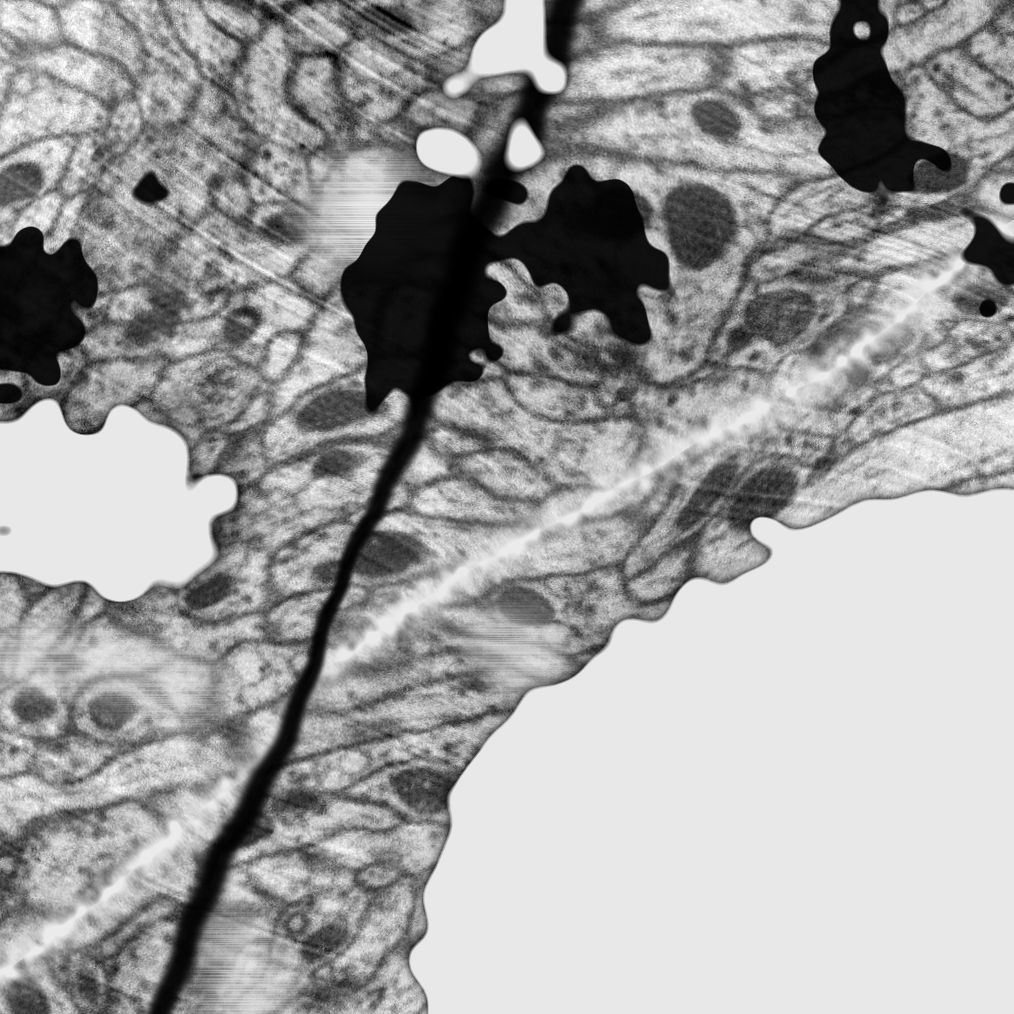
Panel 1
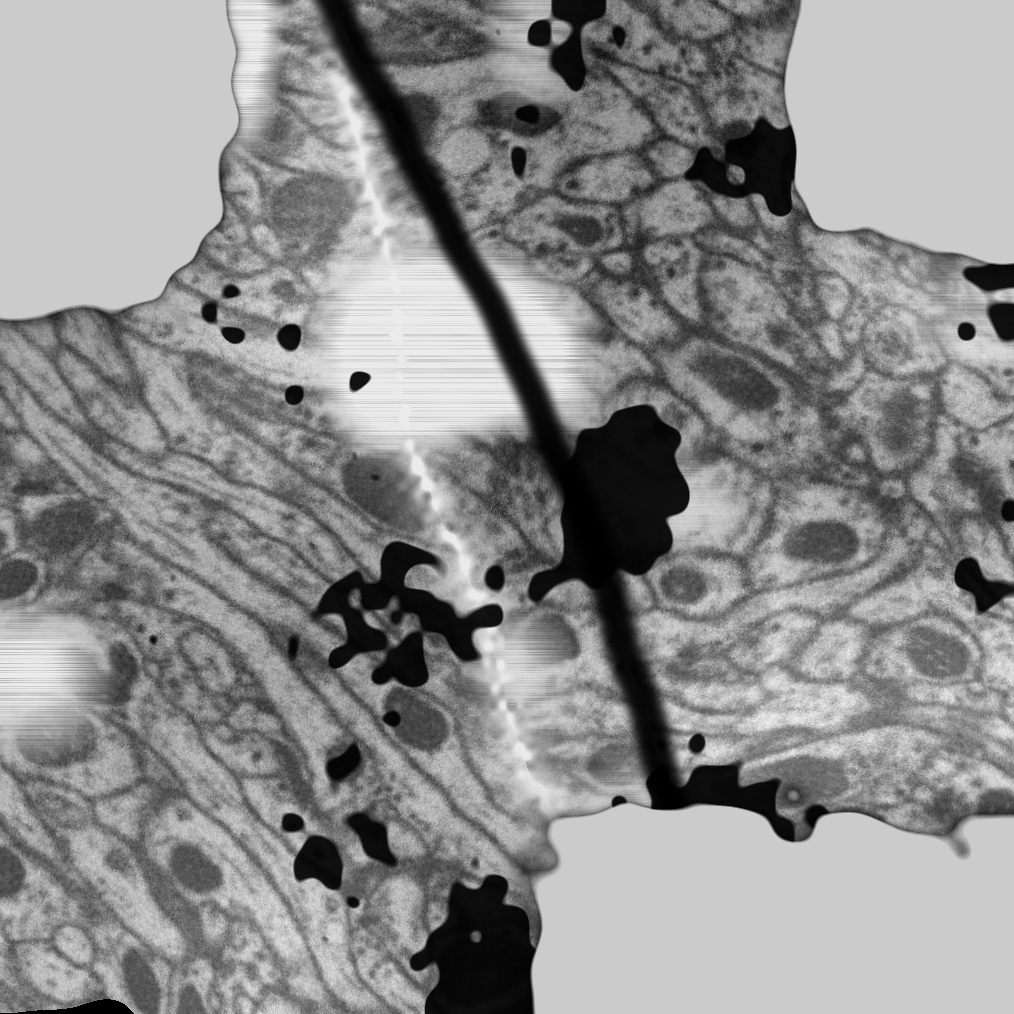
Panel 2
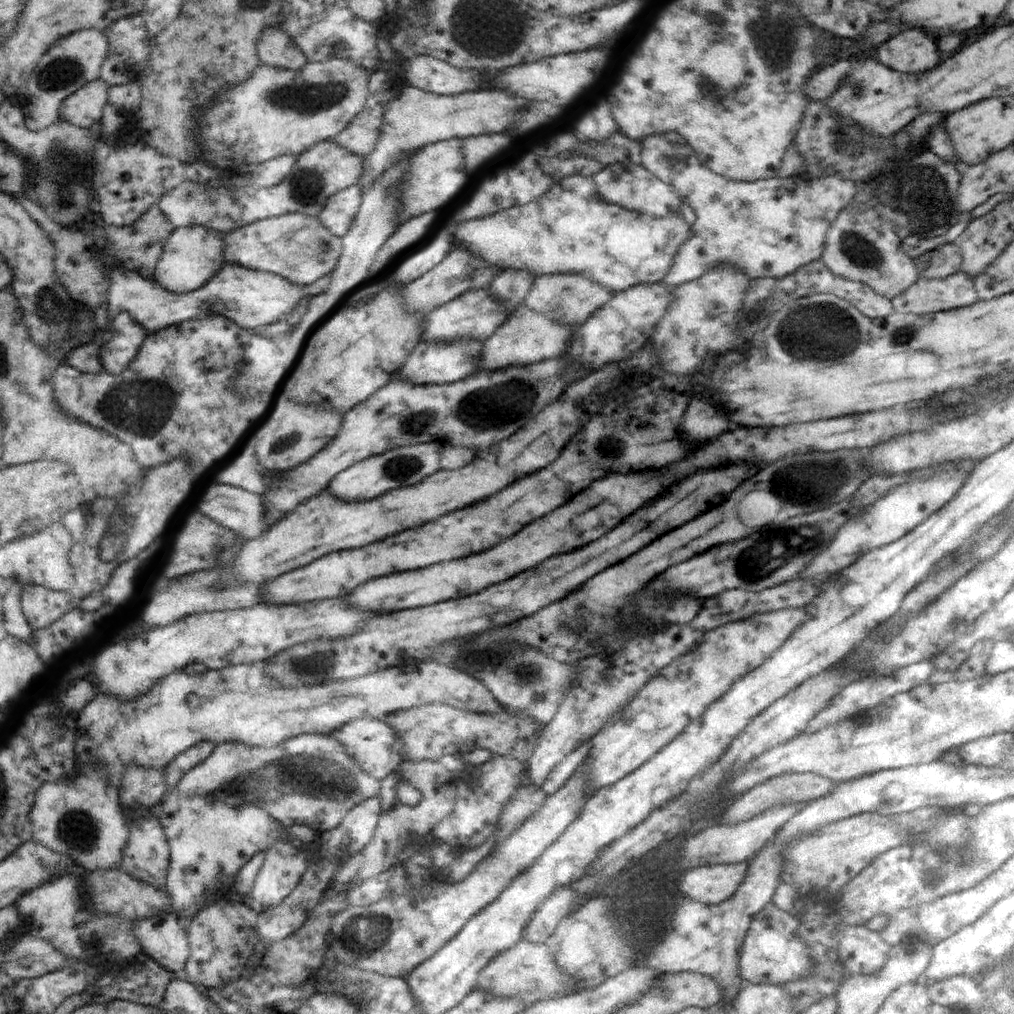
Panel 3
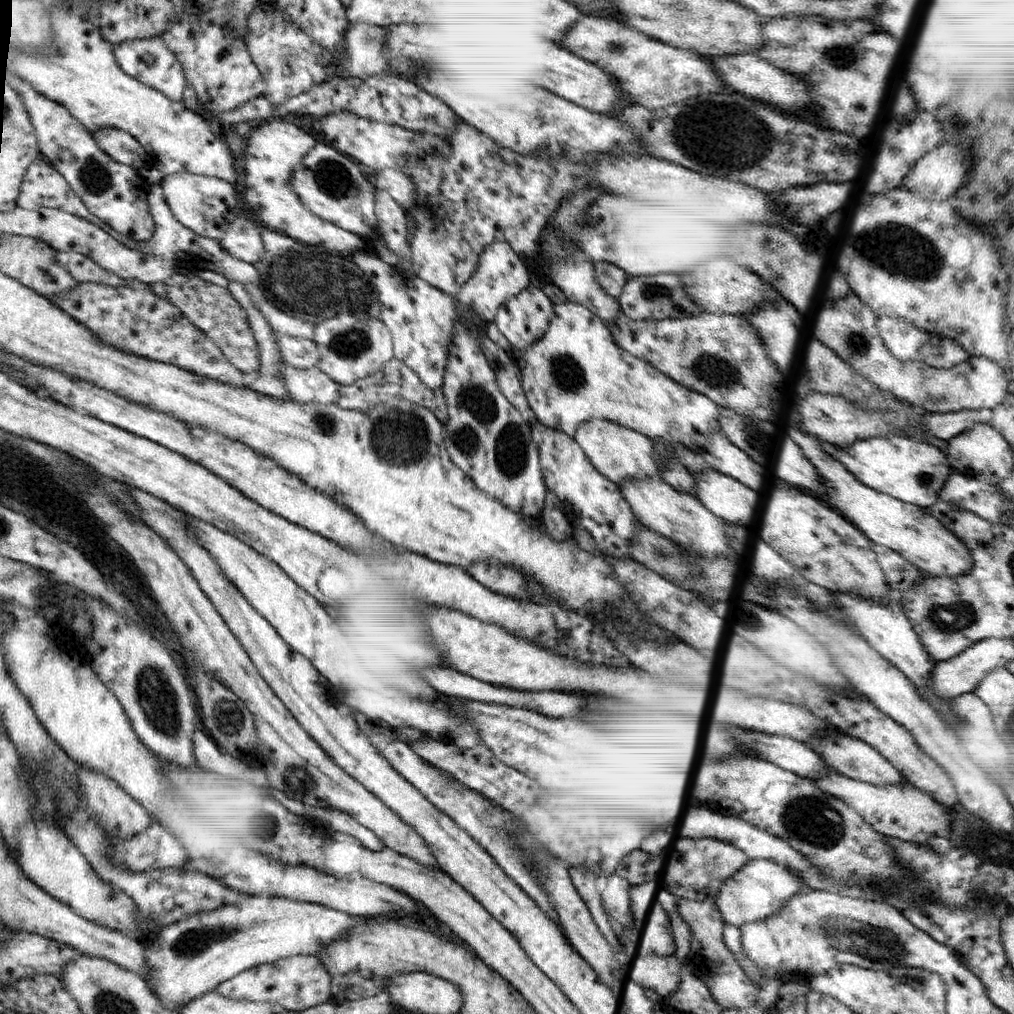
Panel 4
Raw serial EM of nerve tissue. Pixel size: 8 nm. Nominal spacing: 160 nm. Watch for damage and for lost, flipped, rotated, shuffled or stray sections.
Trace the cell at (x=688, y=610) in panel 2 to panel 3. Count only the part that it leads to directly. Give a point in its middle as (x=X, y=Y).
(x=409, y=466)

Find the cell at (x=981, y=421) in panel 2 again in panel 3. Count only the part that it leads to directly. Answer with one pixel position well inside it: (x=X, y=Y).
(x=252, y=299)

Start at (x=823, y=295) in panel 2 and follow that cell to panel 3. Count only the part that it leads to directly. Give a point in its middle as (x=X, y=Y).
(x=339, y=215)

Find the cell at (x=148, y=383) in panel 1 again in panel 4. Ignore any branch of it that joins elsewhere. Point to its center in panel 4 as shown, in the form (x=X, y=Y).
(x=982, y=455)

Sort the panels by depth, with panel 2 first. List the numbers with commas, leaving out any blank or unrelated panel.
2, 1, 3, 4

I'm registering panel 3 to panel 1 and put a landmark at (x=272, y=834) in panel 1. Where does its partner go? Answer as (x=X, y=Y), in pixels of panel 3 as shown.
(x=385, y=704)

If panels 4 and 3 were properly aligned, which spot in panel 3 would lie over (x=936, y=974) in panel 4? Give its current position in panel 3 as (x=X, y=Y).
(x=179, y=812)

